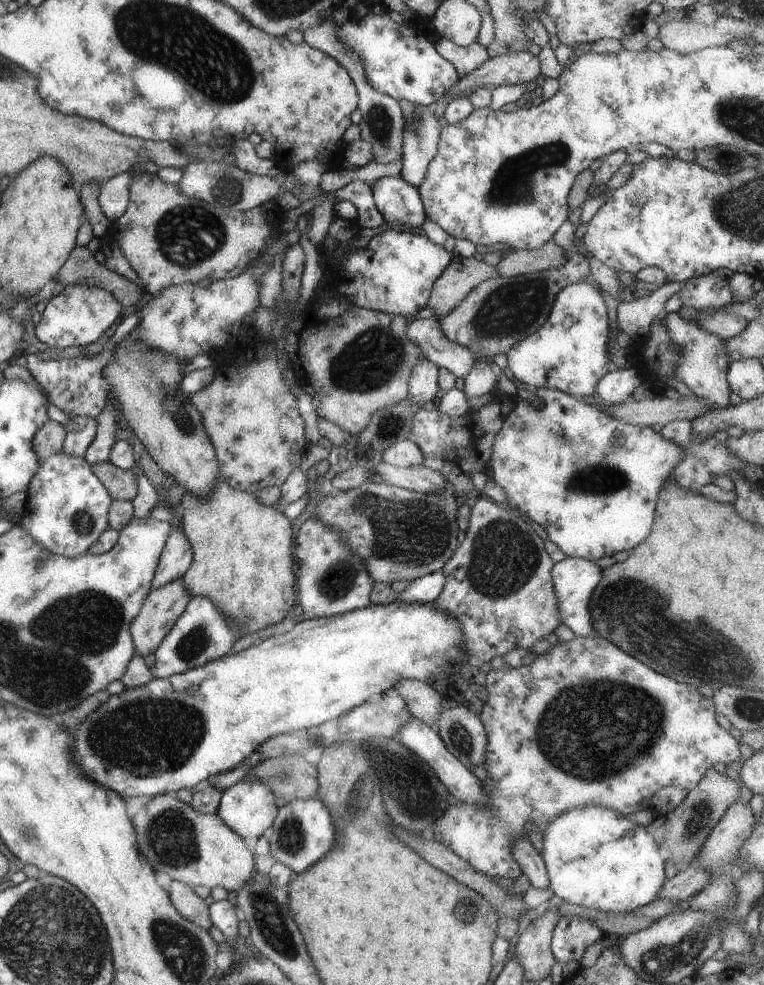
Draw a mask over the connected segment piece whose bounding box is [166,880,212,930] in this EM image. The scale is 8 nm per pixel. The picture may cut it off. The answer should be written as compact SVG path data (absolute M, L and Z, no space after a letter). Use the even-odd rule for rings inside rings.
M171 880L167 886L166 894L169 896L171 904L175 906L175 910L183 918L191 920L193 924L197 924L203 930L207 930L212 925L208 918L209 901L199 898L193 888Z

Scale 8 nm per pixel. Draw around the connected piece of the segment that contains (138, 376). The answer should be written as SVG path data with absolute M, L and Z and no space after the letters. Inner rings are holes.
M129 334L115 346L101 374L109 384L108 394L113 396L122 422L130 427L153 462L189 494L207 498L215 486L219 464L199 410L189 402L190 394L178 392L187 363L157 348L149 350L141 338Z

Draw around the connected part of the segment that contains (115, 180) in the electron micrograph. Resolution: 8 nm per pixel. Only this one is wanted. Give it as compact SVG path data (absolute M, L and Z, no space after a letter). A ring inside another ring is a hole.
M131 171L121 172L100 184L97 200L109 223L116 222L127 209L130 174Z

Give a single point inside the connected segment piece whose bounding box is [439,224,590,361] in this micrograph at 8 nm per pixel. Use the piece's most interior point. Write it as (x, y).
(498, 312)

